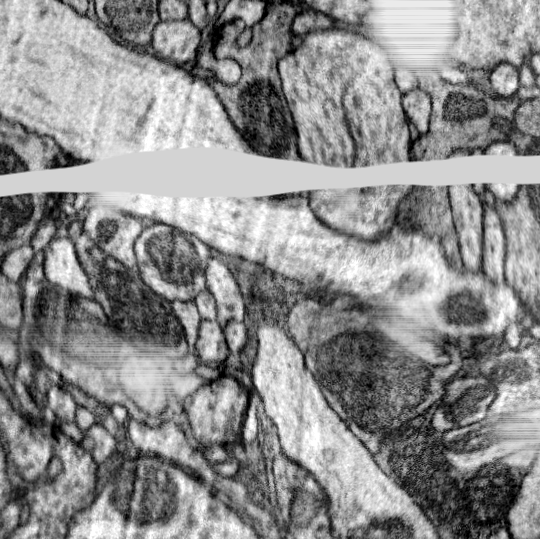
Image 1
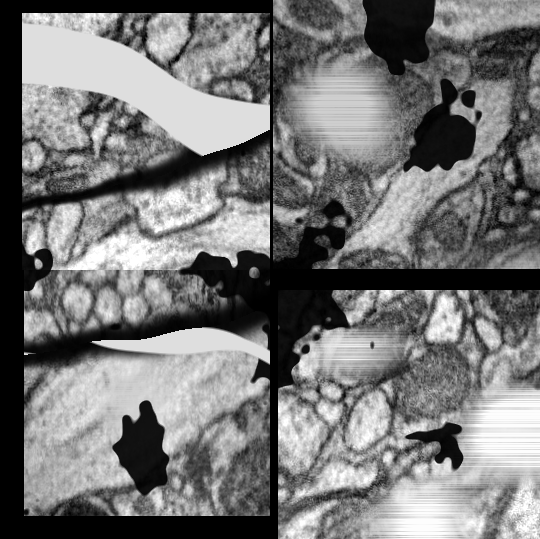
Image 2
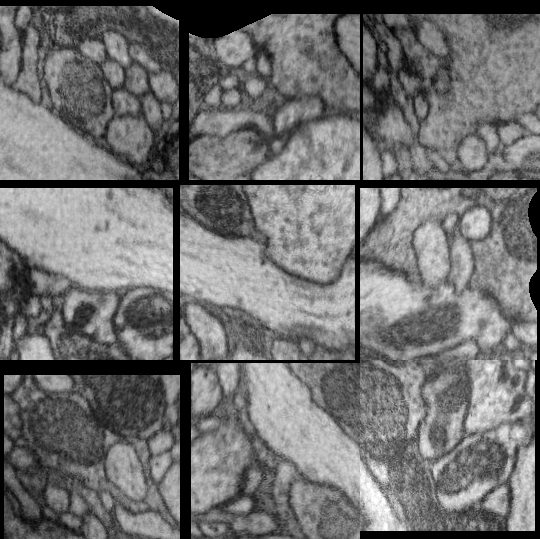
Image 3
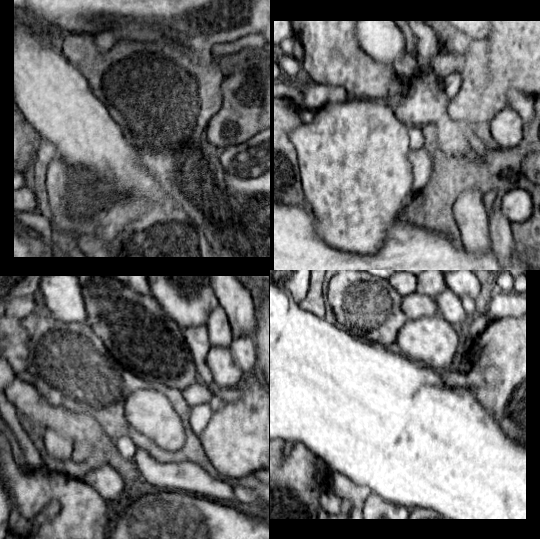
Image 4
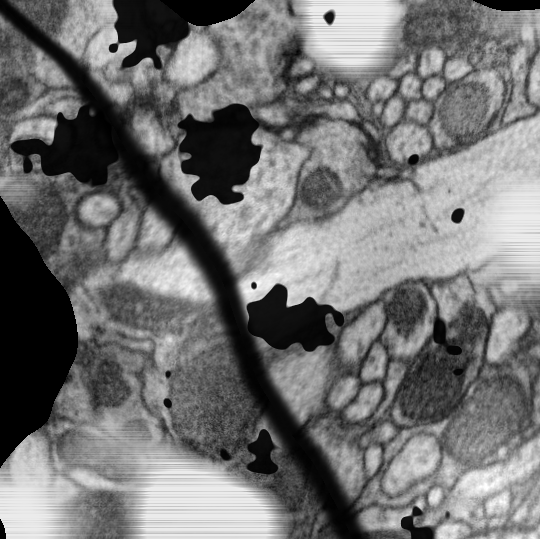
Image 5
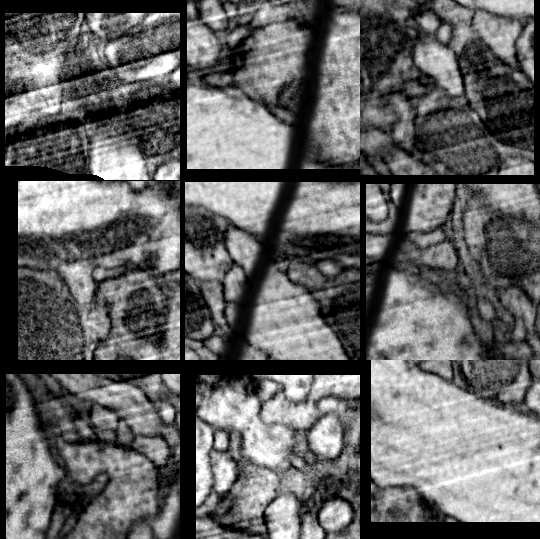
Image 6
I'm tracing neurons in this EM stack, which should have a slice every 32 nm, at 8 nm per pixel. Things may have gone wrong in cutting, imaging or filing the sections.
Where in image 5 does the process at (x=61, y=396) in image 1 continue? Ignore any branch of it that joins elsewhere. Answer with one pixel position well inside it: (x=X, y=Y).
(x=497, y=505)

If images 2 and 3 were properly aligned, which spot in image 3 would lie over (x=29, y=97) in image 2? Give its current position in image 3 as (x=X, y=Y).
(x=473, y=89)

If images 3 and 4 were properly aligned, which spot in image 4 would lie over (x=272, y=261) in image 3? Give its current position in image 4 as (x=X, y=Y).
(x=315, y=237)

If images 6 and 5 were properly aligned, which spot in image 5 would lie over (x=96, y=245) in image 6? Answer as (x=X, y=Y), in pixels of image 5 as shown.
(x=151, y=317)

